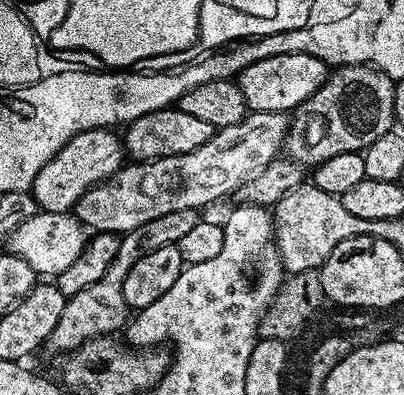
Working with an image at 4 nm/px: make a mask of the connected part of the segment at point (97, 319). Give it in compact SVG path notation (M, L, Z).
M194 209L169 211L169 215L161 215L161 219L149 219L149 223L137 227L131 233L122 234L117 256L114 257L113 263L109 263L109 271L105 271L105 275L97 279L93 287L85 287L85 291L77 291L77 295L67 298L65 311L61 311L61 319L51 336L50 348L70 351L83 345L91 337L111 335L122 330L129 320L129 310L123 294L123 280L125 275L129 275L129 267L133 267L139 257L157 251L157 247L178 243L181 235L190 231L199 220L200 214Z

